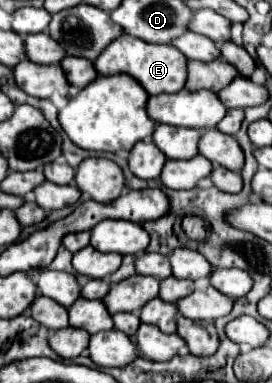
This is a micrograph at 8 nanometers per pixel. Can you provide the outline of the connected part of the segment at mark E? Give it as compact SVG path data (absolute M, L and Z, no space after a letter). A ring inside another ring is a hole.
M129 34L115 38L93 62L95 70L103 76L111 76L111 74L129 74L133 76L149 94L161 94L161 92L179 92L185 86L185 76L187 76L187 68L185 68L187 58L181 56L181 52L177 52L177 48L173 48L171 44L149 44L143 42L139 38L133 38Z

